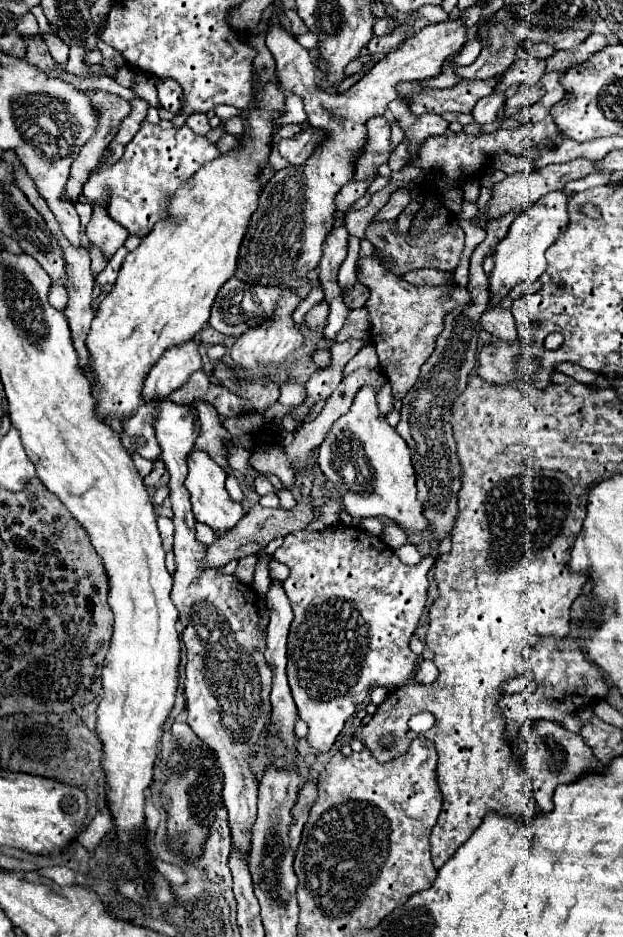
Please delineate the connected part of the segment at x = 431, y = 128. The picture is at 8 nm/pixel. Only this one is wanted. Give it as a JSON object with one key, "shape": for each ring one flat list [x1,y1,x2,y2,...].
{"shape":[[395,99,389,103,389,111,393,113,393,117,397,119,399,127,405,133,405,139,409,141,409,159,407,163,411,163,415,159,415,155,419,153,423,141,427,141,429,137,437,137,437,135,445,135,449,123,439,117,439,115,413,115,409,111,409,105,405,99]]}

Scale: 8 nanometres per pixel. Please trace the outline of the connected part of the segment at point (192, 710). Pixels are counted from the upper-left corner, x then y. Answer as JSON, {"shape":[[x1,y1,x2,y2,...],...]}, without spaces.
{"shape":[[169,399,157,401,157,417,153,419,157,441,163,449,161,459,169,471,169,499,173,503,175,523,175,573,171,601,179,611,183,625,181,639,187,649,187,723,195,735,209,745,225,775,223,801,229,811,231,841,249,859,251,827,257,817,257,781,249,769,249,751,271,717,271,669,263,657,265,637,257,629,257,595,233,575,219,575,217,569,201,571,205,545,195,539,195,517,189,505,189,491,183,481,187,477,185,457,199,435,197,413,191,407,173,407]]}

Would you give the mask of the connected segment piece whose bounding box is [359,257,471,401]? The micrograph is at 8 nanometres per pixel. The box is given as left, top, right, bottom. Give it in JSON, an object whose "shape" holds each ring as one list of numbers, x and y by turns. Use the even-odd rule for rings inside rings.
{"shape":[[373,257,359,259,359,281,371,291,365,307,369,311,371,335,379,363,391,381,393,399,401,401,415,385,421,365,433,353,435,341,443,331,445,315,459,305,467,305,471,301,469,291,459,285,415,287,393,273,385,273,381,263]]}

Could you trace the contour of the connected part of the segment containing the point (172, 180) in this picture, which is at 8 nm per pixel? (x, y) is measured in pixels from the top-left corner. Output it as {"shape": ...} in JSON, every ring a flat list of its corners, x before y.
{"shape":[[143,121,141,129,133,141,125,147,123,157,113,163,113,167,103,167,99,173,91,175,85,183,87,201,95,201,101,193,109,193,109,215,113,221,121,223,131,235,145,237,153,225,165,217,169,197,175,195,177,187,189,181,199,167,207,161,219,157,219,151,205,137,195,135,187,125,181,129,161,129]]}

